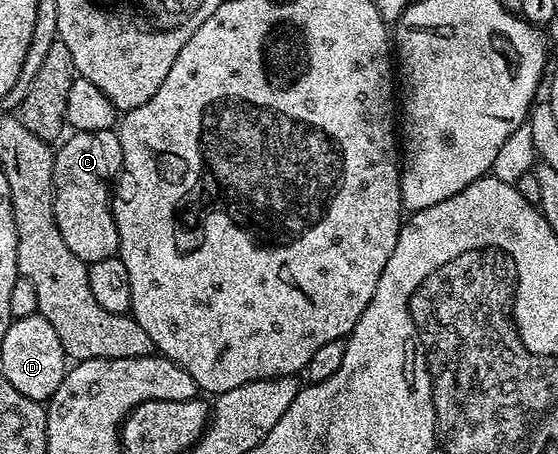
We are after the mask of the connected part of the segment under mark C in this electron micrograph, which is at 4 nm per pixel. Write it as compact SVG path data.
M116 129L70 133L53 156L53 211L59 236L79 260L92 264L114 257L119 250L119 232L113 219L111 183L121 172L123 148Z

